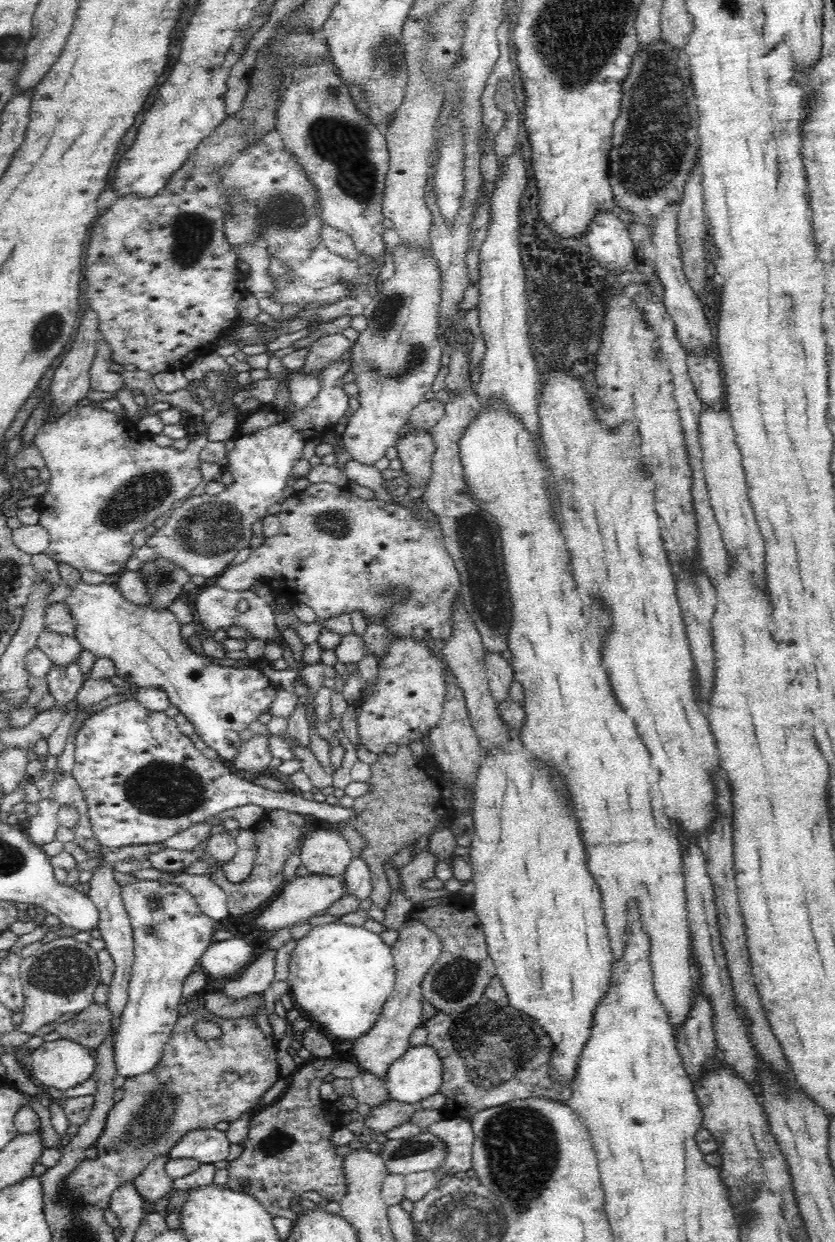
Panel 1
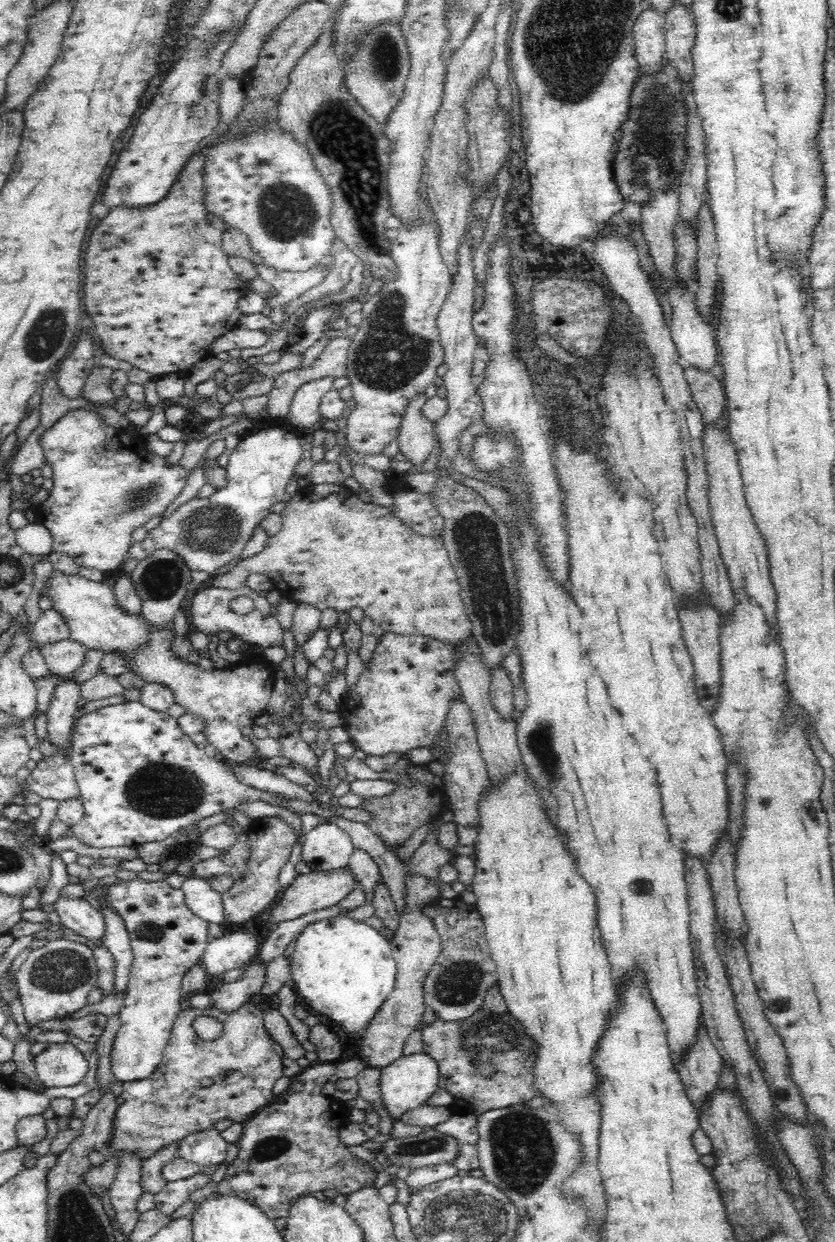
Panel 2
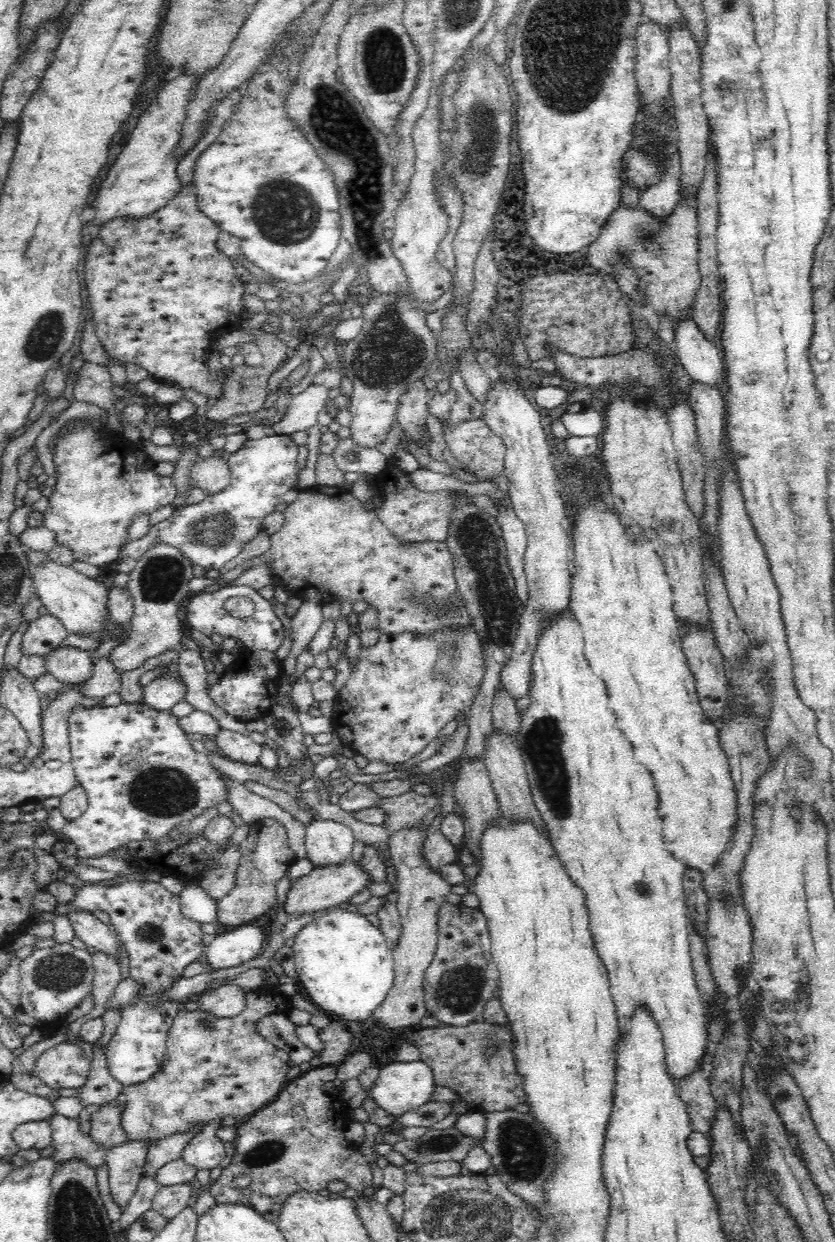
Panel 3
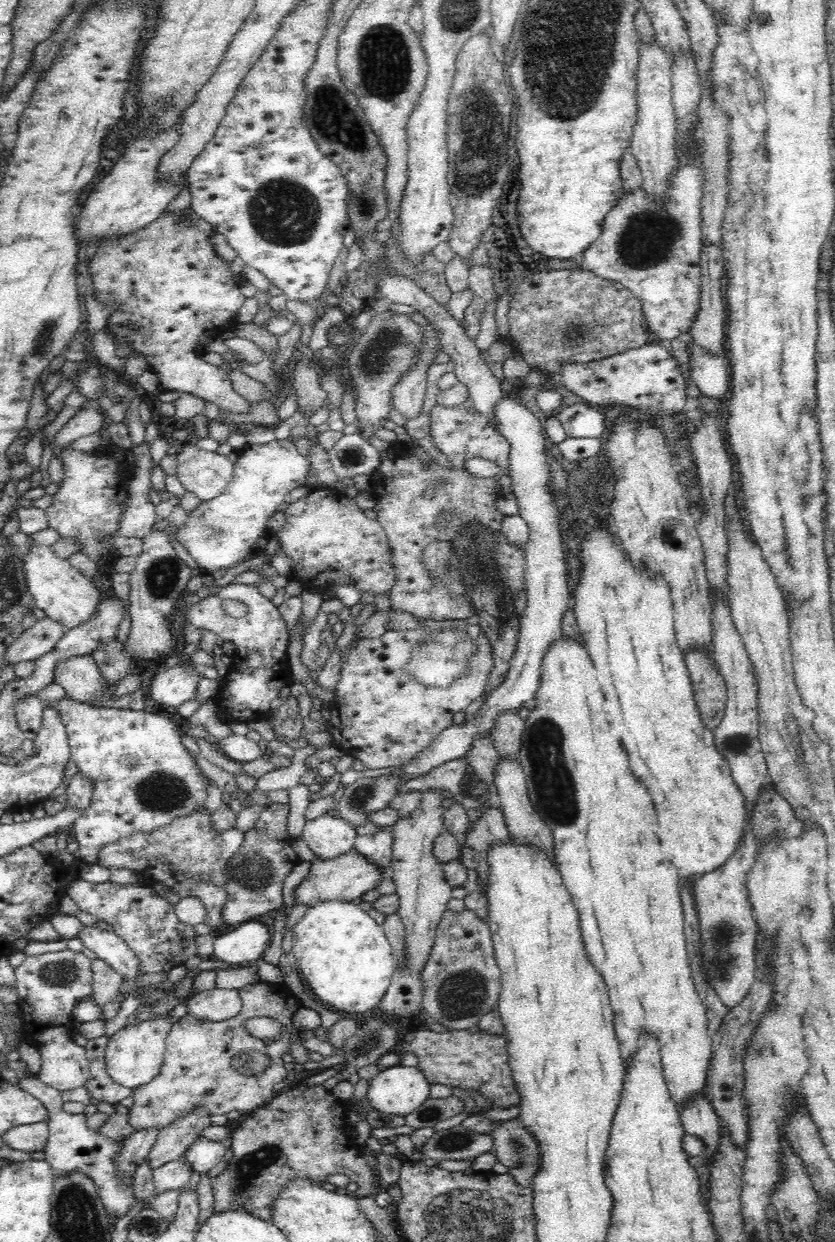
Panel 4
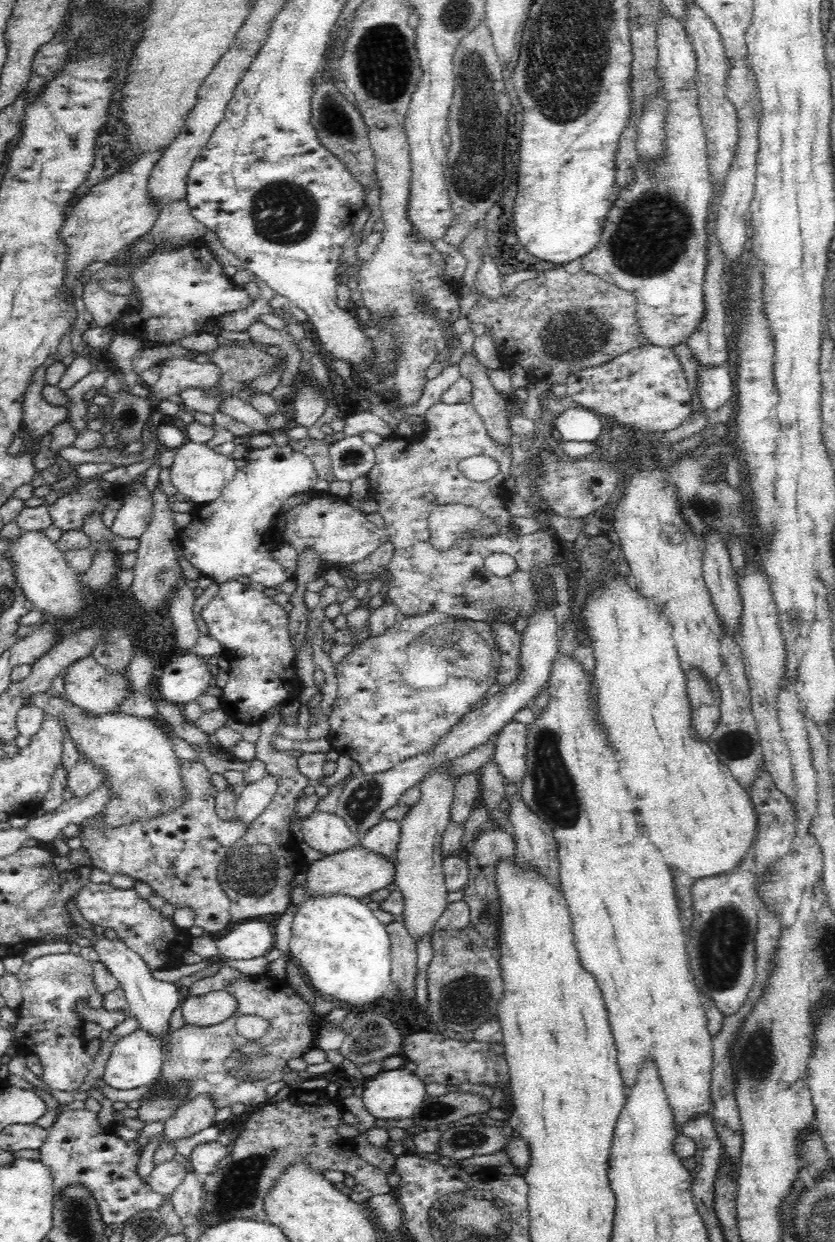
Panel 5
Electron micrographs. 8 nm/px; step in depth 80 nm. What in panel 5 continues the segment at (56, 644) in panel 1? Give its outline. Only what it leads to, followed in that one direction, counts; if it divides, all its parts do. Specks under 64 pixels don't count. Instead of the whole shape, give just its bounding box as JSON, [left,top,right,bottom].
[64,655,134,718]

